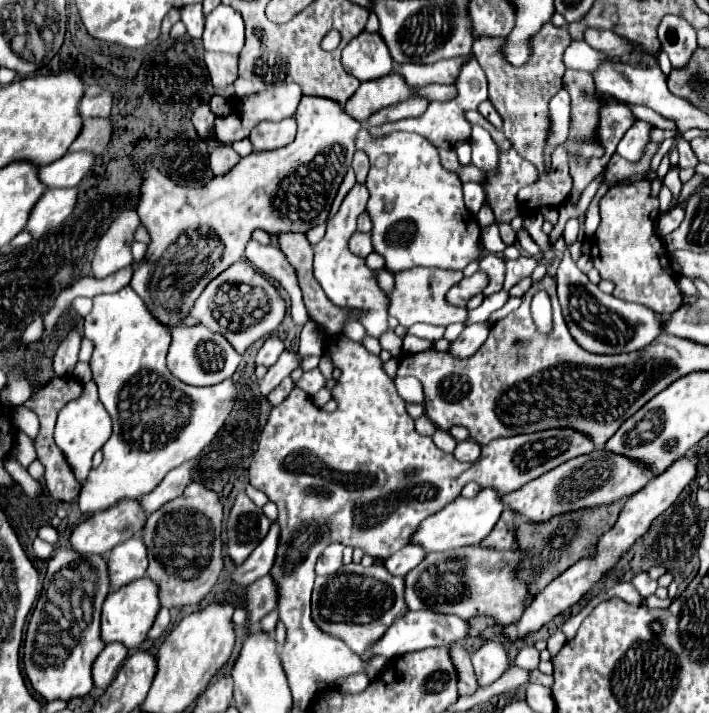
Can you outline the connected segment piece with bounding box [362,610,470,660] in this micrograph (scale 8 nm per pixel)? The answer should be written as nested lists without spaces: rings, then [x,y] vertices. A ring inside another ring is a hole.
[[[418,610],[418,612],[406,612],[402,618],[398,618],[388,632],[362,656],[364,660],[382,654],[386,658],[398,658],[404,656],[408,652],[414,650],[422,650],[422,648],[436,648],[436,646],[448,646],[460,640],[466,640],[470,632],[470,624],[458,616],[450,616],[450,614],[438,614],[438,612],[430,612],[430,610]]]

